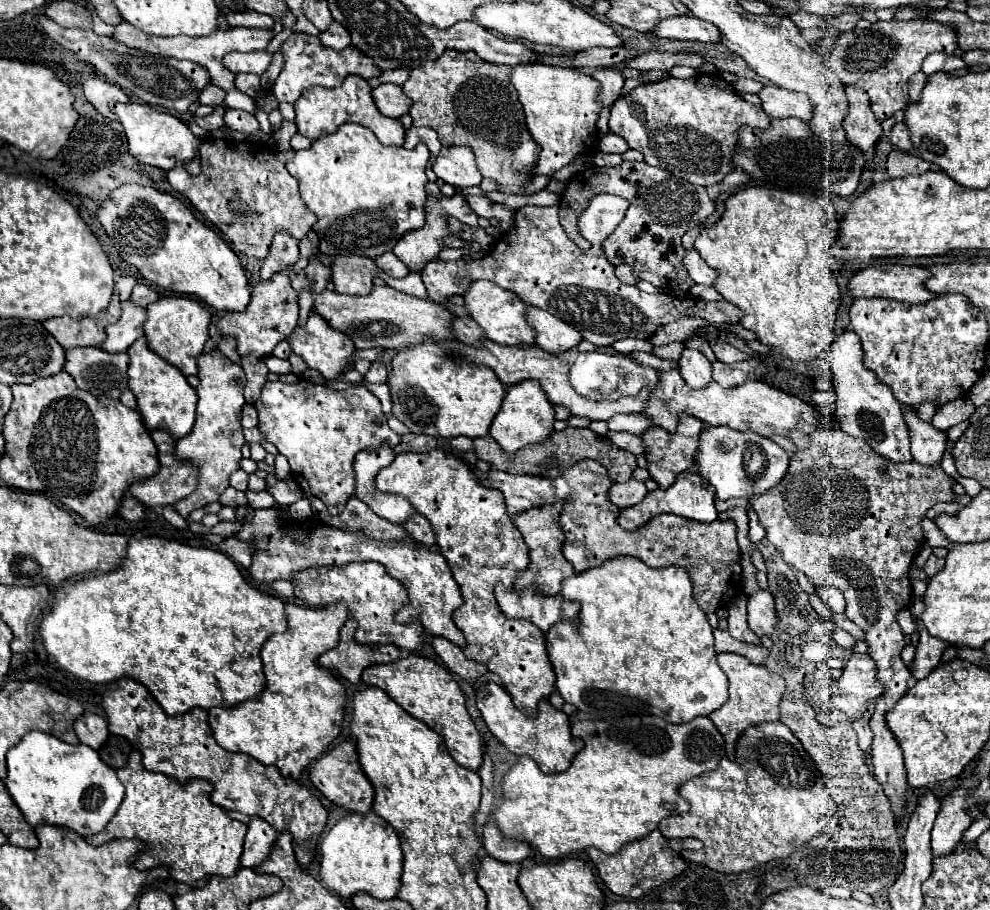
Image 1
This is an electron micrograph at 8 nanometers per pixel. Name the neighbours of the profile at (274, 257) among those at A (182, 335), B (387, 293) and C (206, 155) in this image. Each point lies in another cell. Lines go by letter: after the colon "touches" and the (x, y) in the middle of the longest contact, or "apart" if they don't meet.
A: apart
B: touches (285, 262)
C: touches (273, 238)

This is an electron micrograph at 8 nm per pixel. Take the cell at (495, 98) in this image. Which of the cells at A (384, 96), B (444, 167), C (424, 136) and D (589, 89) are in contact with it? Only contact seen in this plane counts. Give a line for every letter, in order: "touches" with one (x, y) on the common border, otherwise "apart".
A: touches (407, 97)
B: touches (473, 155)
C: touches (430, 128)
D: touches (524, 121)

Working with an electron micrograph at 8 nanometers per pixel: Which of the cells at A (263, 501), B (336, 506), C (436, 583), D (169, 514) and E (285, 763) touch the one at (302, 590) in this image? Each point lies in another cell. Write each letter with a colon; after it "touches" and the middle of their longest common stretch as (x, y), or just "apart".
A: apart
B: apart
C: touches (390, 576)
D: apart
E: touches (325, 604)

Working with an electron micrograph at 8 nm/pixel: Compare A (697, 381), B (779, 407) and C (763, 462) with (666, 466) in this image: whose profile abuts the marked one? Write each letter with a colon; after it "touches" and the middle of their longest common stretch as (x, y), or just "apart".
A: apart
B: touches (677, 422)
C: touches (696, 447)

